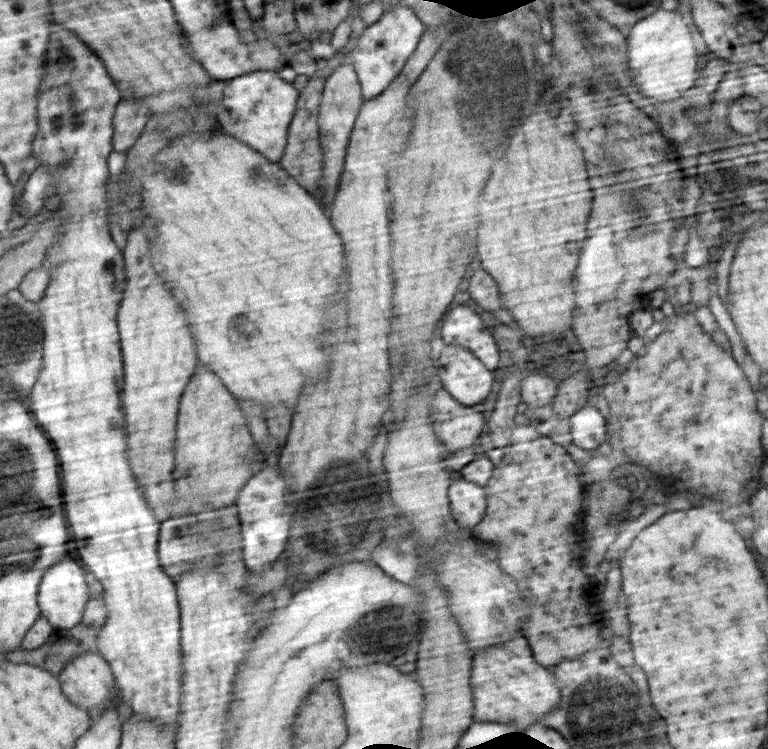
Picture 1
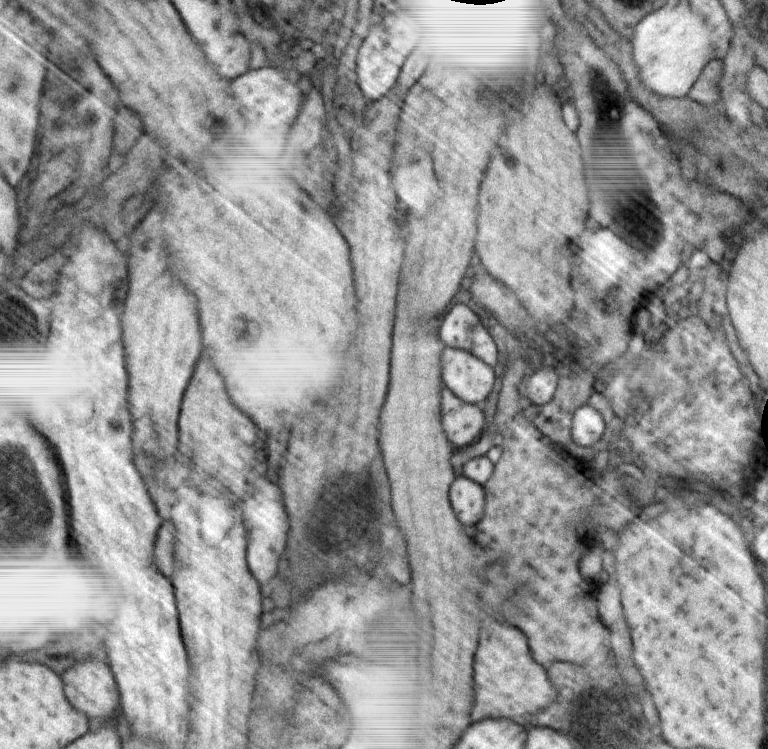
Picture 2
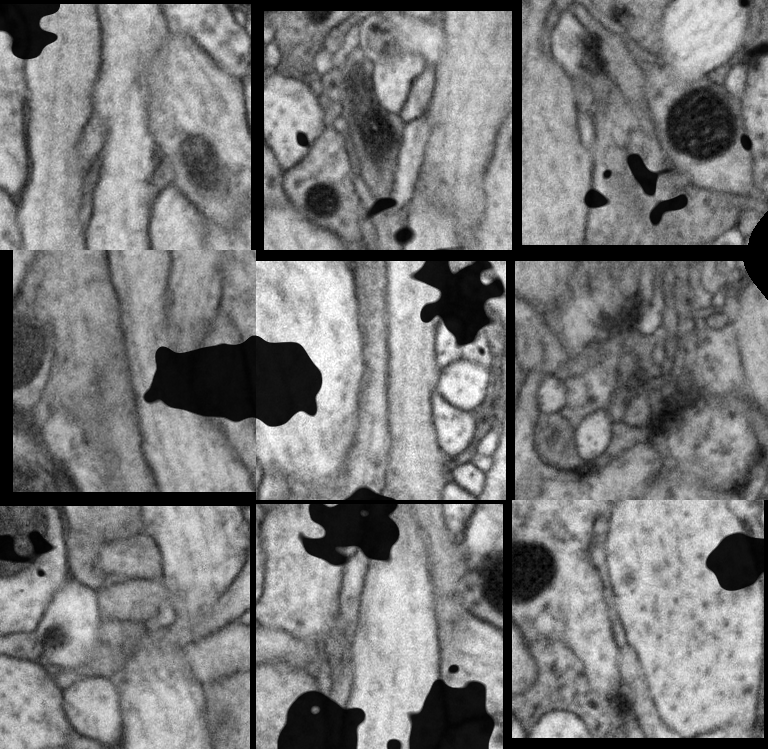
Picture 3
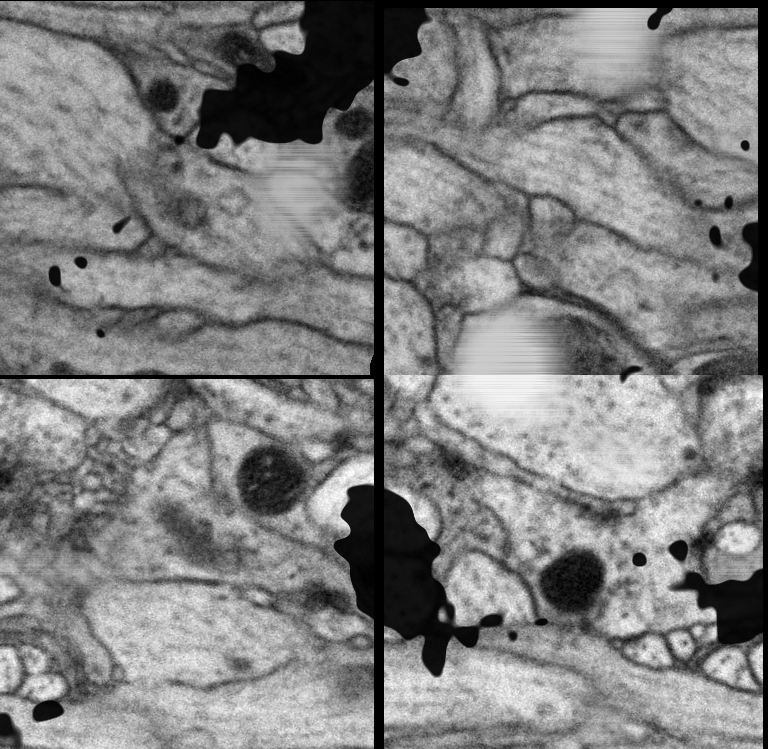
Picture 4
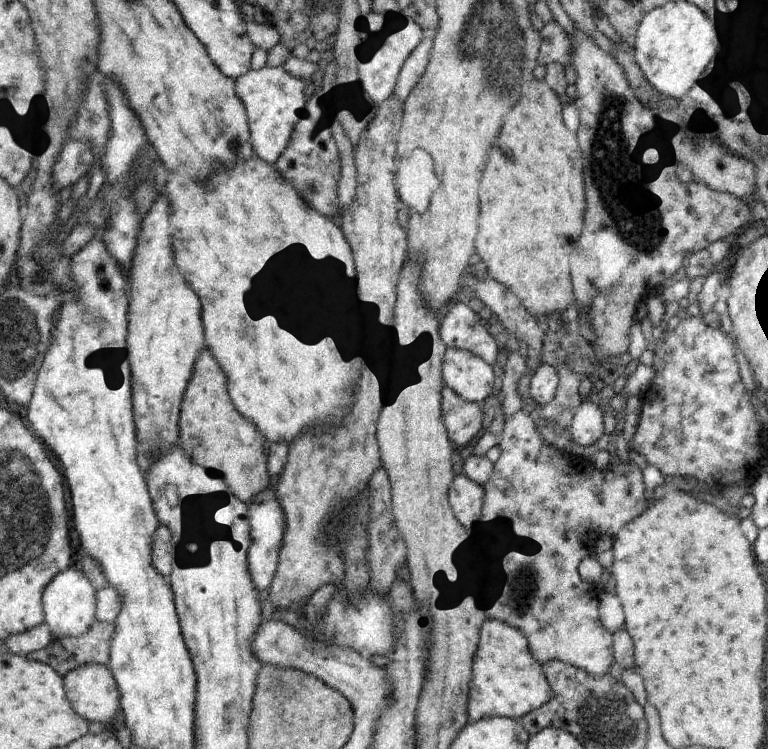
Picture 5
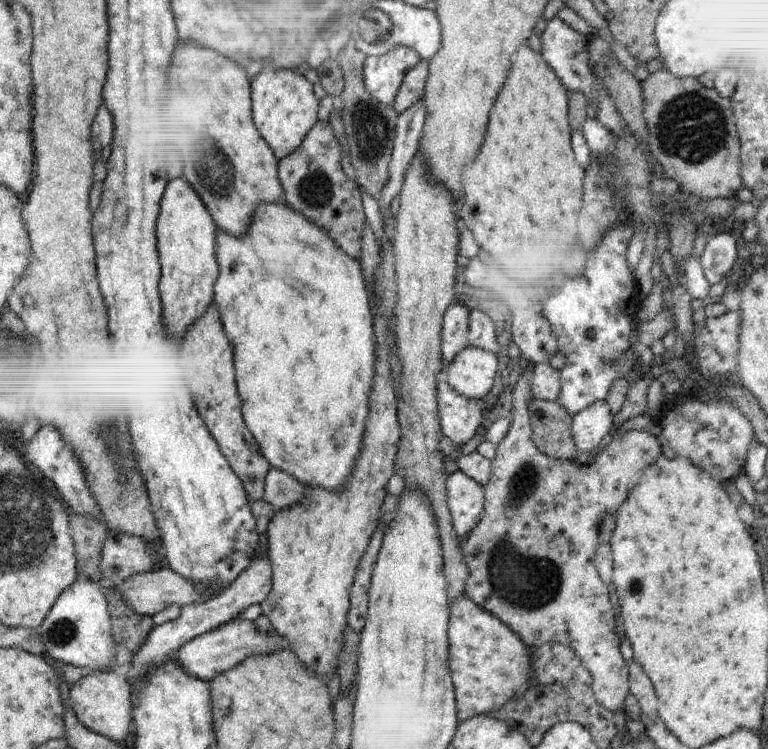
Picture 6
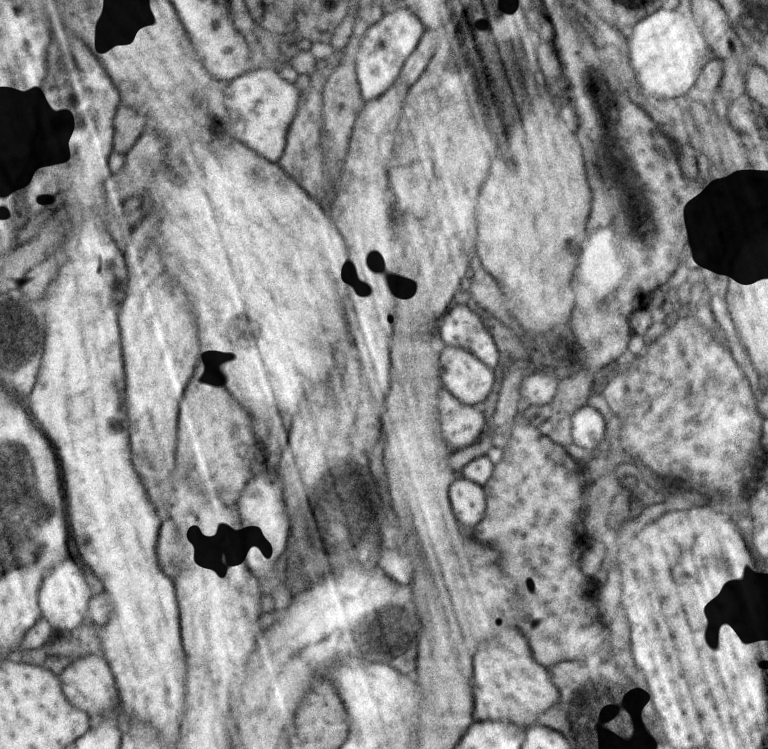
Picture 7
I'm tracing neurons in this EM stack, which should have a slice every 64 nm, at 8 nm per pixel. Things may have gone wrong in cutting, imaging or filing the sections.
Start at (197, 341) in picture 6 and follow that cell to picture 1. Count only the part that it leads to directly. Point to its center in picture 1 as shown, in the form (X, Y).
(214, 456)

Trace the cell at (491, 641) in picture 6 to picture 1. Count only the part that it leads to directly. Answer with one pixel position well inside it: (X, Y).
(510, 687)

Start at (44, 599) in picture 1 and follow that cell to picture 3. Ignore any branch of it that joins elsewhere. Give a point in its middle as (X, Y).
(71, 634)

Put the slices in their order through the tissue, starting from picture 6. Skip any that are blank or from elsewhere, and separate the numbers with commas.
6, 3, 4, 5, 2, 7, 1

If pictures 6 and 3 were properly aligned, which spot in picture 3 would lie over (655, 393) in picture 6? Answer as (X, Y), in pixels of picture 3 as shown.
(658, 403)

